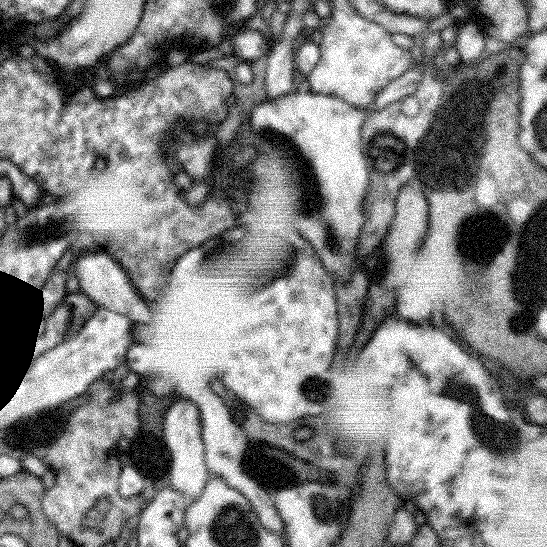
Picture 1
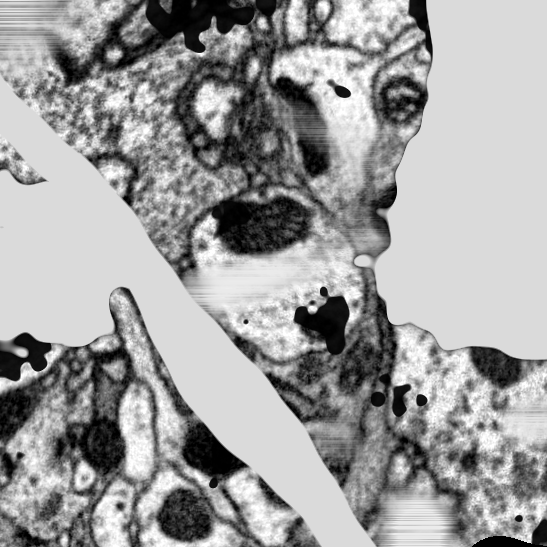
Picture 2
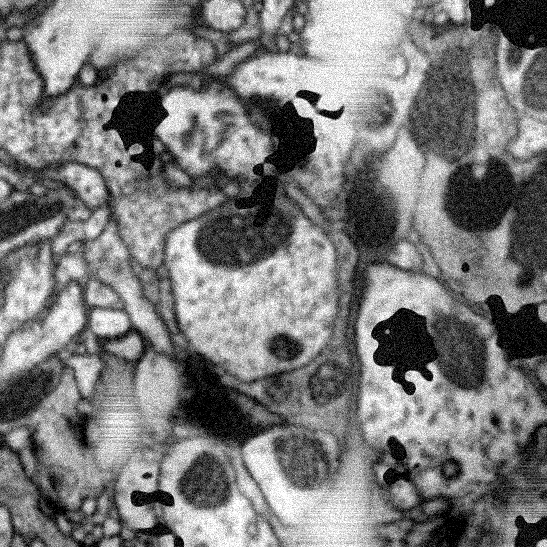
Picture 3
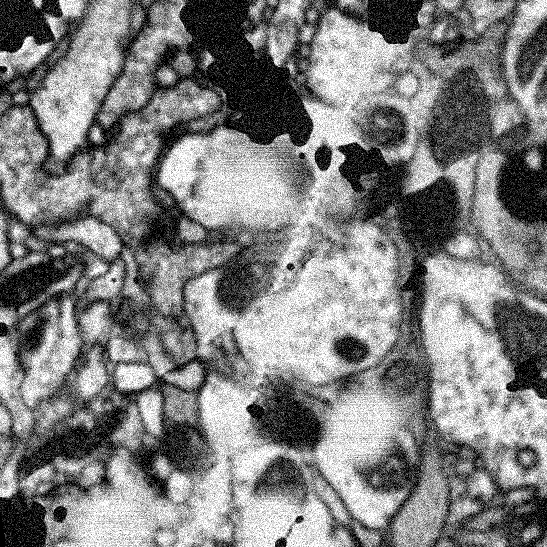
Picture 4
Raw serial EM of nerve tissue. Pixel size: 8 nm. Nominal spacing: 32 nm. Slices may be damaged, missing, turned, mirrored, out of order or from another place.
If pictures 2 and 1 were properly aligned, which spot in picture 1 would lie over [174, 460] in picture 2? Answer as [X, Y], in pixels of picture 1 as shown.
[224, 471]

